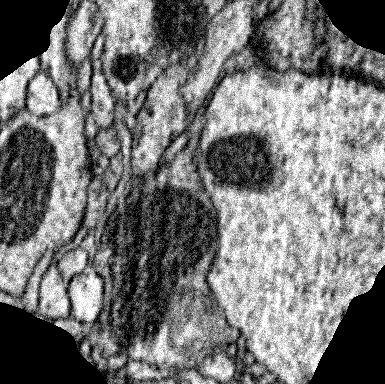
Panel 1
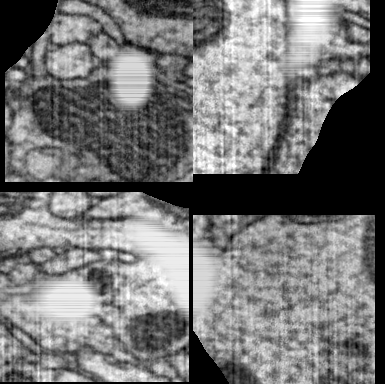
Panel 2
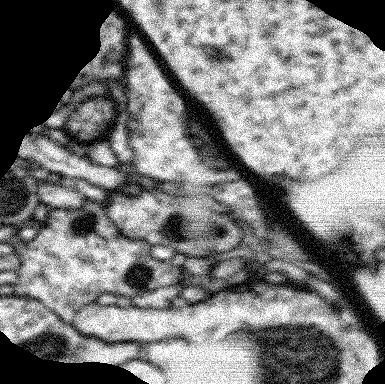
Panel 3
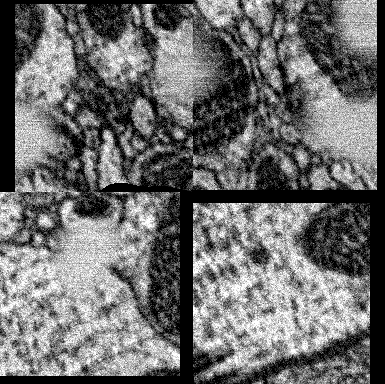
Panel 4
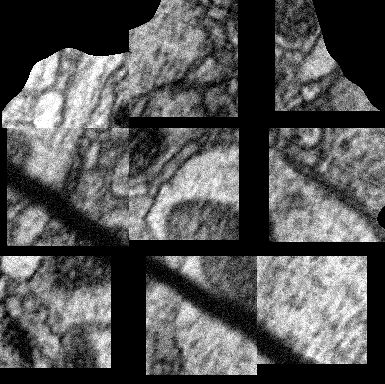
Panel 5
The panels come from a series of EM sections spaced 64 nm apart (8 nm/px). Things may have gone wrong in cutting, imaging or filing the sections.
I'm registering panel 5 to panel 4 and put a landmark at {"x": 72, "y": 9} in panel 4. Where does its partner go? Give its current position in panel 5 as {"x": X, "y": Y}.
{"x": 148, "y": 184}

